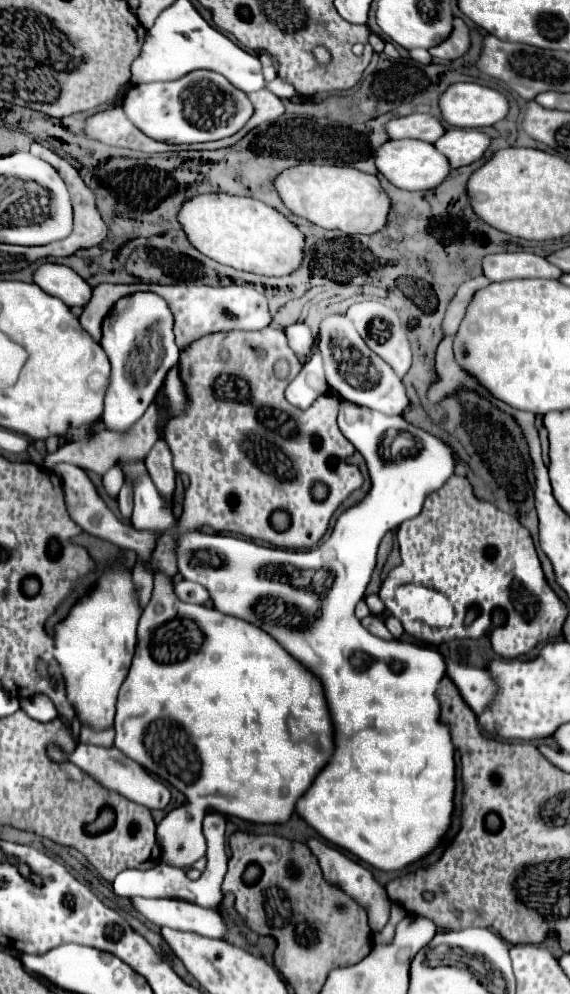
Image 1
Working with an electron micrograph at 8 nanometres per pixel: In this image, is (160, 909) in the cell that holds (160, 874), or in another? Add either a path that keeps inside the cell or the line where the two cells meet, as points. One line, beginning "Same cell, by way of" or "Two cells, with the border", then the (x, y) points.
Two cells, with the border (131, 899), (137, 897), (149, 899), (180, 899), (185, 900), (186, 902), (193, 902), (194, 904), (199, 904), (203, 907), (219, 909)

